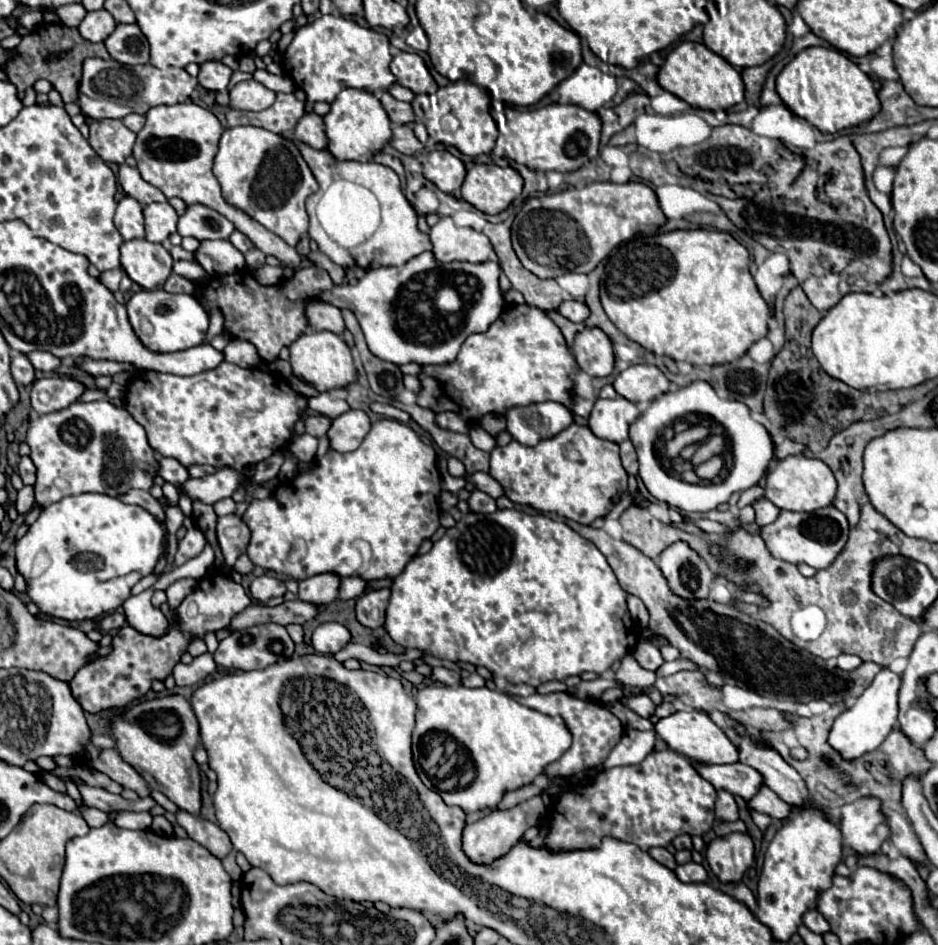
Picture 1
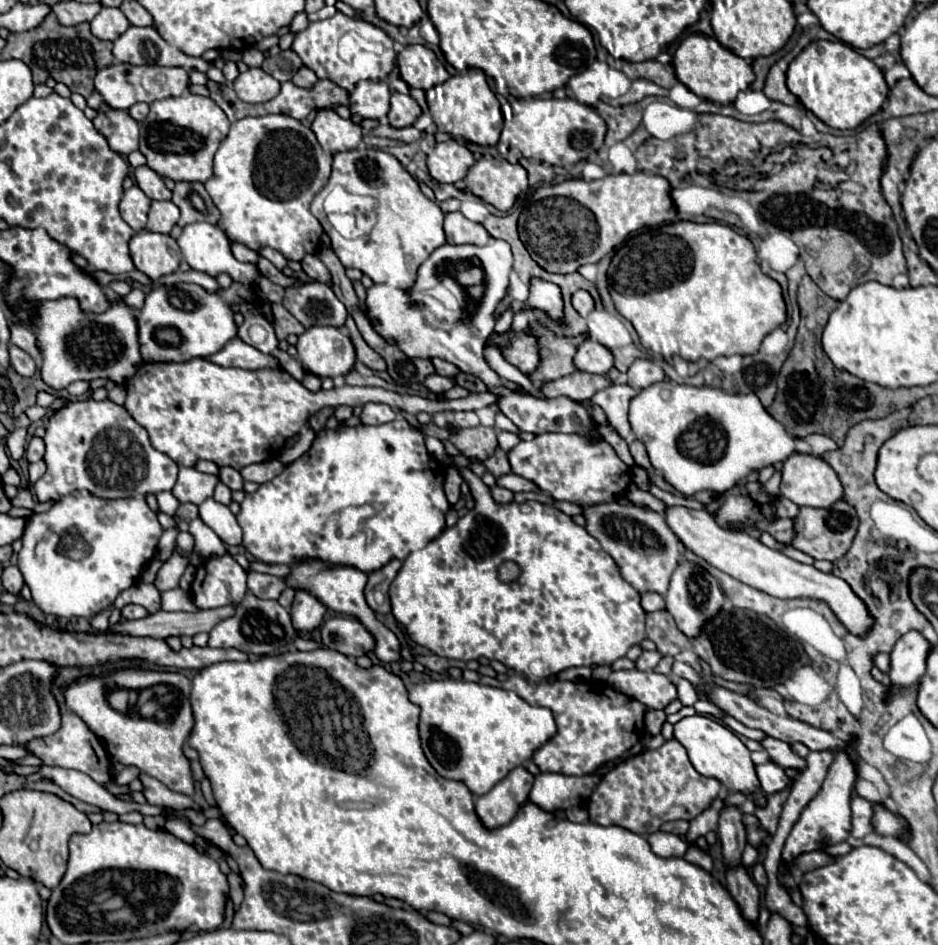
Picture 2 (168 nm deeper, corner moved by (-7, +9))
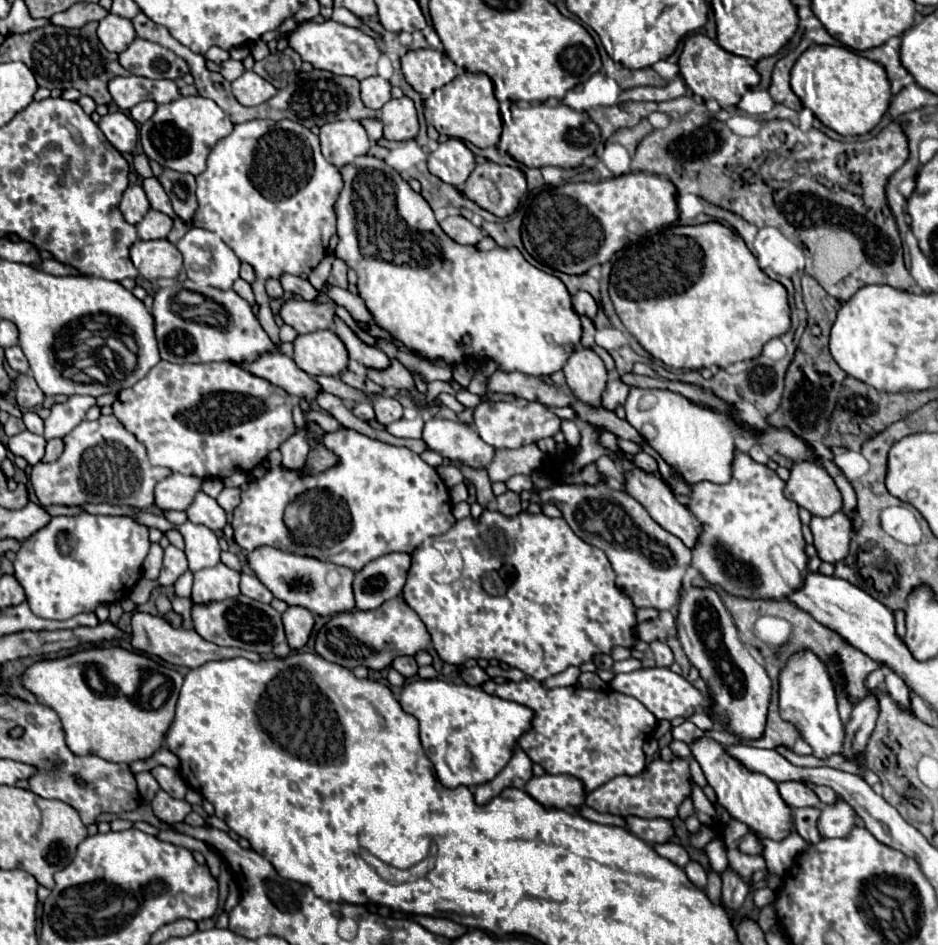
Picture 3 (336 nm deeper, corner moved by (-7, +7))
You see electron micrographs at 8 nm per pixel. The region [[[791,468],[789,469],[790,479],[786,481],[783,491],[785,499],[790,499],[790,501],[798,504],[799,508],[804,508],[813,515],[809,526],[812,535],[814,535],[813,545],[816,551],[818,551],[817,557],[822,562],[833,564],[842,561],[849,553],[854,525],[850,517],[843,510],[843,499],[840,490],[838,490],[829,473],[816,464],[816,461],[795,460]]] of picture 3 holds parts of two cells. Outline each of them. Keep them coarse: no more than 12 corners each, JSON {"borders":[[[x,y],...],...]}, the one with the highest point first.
{"borders":[[[795,460],[785,499],[815,517],[843,510],[842,495],[815,462]],[[844,510],[810,520],[822,562],[849,553],[854,525]]]}

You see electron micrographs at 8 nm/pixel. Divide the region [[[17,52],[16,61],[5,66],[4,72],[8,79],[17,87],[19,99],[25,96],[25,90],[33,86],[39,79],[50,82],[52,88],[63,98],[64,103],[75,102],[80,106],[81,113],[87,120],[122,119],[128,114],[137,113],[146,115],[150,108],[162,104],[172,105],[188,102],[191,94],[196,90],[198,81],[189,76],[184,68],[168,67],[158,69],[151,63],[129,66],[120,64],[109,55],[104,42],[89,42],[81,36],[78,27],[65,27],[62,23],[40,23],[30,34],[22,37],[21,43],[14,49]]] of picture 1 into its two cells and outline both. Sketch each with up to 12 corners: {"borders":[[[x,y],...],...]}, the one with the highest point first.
{"borders":[[[40,23],[5,66],[19,99],[39,79],[77,103],[82,64],[108,59],[78,27]],[[82,64],[77,103],[92,121],[191,99],[184,68]]]}

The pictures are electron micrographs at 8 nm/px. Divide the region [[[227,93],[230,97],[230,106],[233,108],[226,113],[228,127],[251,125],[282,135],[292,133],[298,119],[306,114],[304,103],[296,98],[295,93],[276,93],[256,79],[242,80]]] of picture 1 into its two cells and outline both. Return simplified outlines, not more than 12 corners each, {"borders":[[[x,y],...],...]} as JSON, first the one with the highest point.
{"borders":[[[256,79],[227,92],[233,109],[260,112],[276,92]],[[276,93],[260,112],[231,109],[228,127],[251,125],[292,133],[305,113],[295,93]]]}

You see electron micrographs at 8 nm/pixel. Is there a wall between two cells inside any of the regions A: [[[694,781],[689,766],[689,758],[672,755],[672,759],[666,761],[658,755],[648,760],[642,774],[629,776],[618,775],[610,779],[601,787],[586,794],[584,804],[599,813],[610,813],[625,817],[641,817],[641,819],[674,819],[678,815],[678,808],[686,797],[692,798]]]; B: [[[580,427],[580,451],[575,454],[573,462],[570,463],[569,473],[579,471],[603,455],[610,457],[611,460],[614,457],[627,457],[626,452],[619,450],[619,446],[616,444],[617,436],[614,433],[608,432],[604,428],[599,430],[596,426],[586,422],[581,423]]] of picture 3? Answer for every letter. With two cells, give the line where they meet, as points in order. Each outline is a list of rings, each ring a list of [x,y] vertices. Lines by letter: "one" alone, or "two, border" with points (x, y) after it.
A: one
B: two, border (599, 430), (597, 440), (613, 452), (618, 450)

